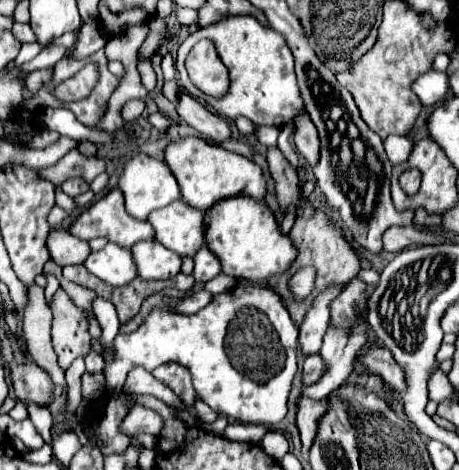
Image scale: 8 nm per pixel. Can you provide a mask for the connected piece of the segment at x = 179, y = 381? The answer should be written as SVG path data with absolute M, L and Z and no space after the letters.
M167 362L163 366L159 366L157 370L151 372L157 380L161 380L163 384L167 384L175 394L181 396L181 400L185 404L193 404L195 402L195 390L191 384L191 372L187 366L181 366L177 362Z

